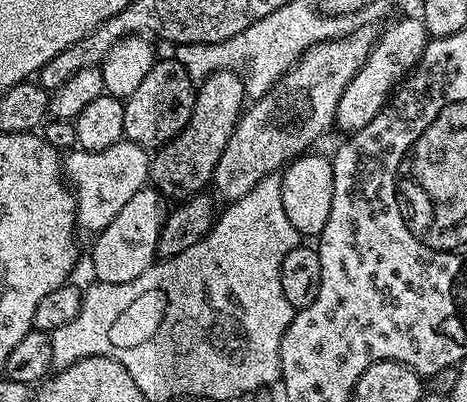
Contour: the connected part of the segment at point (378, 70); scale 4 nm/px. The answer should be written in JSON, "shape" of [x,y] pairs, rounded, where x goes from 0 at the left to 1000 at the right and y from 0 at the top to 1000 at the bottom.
{"shape":[[[897,40],[865,42],[859,52],[844,55],[824,82],[820,75],[807,90],[805,112],[792,127],[784,157],[775,157],[767,187],[741,206],[741,226],[732,226],[724,246],[717,318],[730,321],[737,336],[775,326],[775,316],[784,316],[801,286],[822,274],[850,214],[889,172],[919,100],[908,55]]]}

